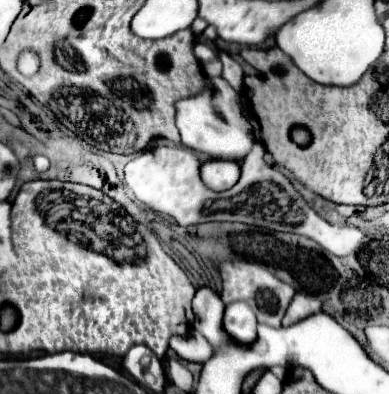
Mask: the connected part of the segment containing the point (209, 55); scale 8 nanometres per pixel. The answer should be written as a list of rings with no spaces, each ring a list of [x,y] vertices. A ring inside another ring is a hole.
[[[201,43],[201,47],[194,47],[194,55],[202,64],[206,64],[216,57],[216,52],[210,45]]]

